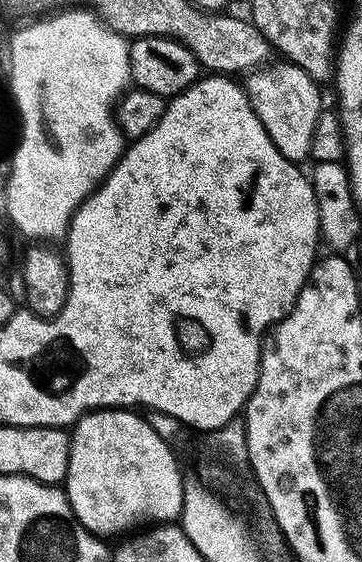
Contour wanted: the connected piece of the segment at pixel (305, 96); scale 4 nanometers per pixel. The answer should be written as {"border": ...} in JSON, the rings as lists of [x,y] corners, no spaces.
{"border":[[[279,62],[265,65],[247,76],[248,100],[258,121],[262,121],[262,129],[270,133],[270,141],[278,145],[282,157],[300,165],[303,164],[304,158],[307,160],[312,154],[310,141],[314,137],[314,125],[318,125],[318,117],[322,110],[321,88],[305,71],[298,69],[293,63]]]}

